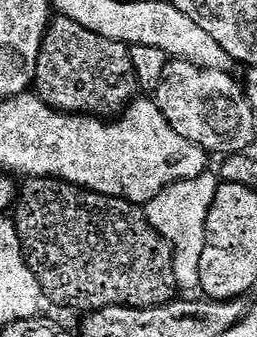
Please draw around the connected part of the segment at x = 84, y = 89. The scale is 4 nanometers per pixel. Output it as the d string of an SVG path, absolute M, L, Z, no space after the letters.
M83 30L77 31L77 36L53 32L43 37L42 50L36 56L34 88L37 96L56 111L101 118L122 112L133 99L138 86L132 75L127 47Z

